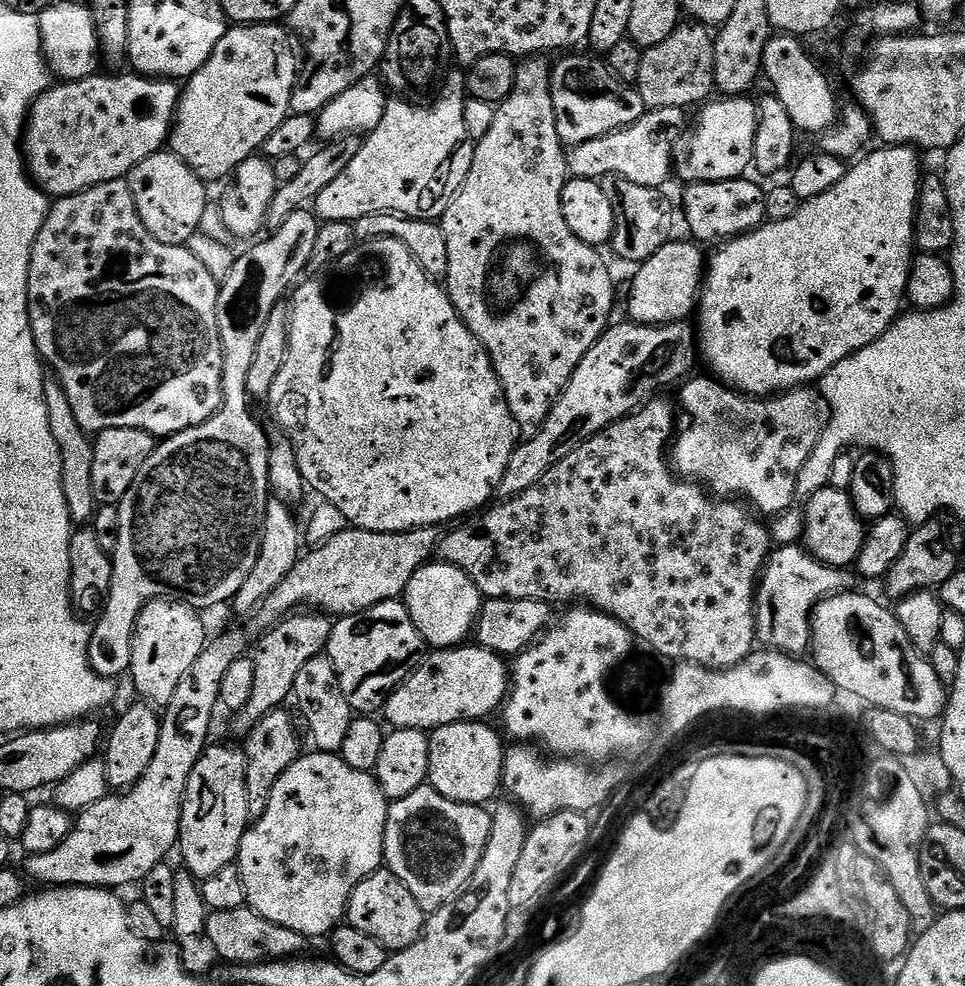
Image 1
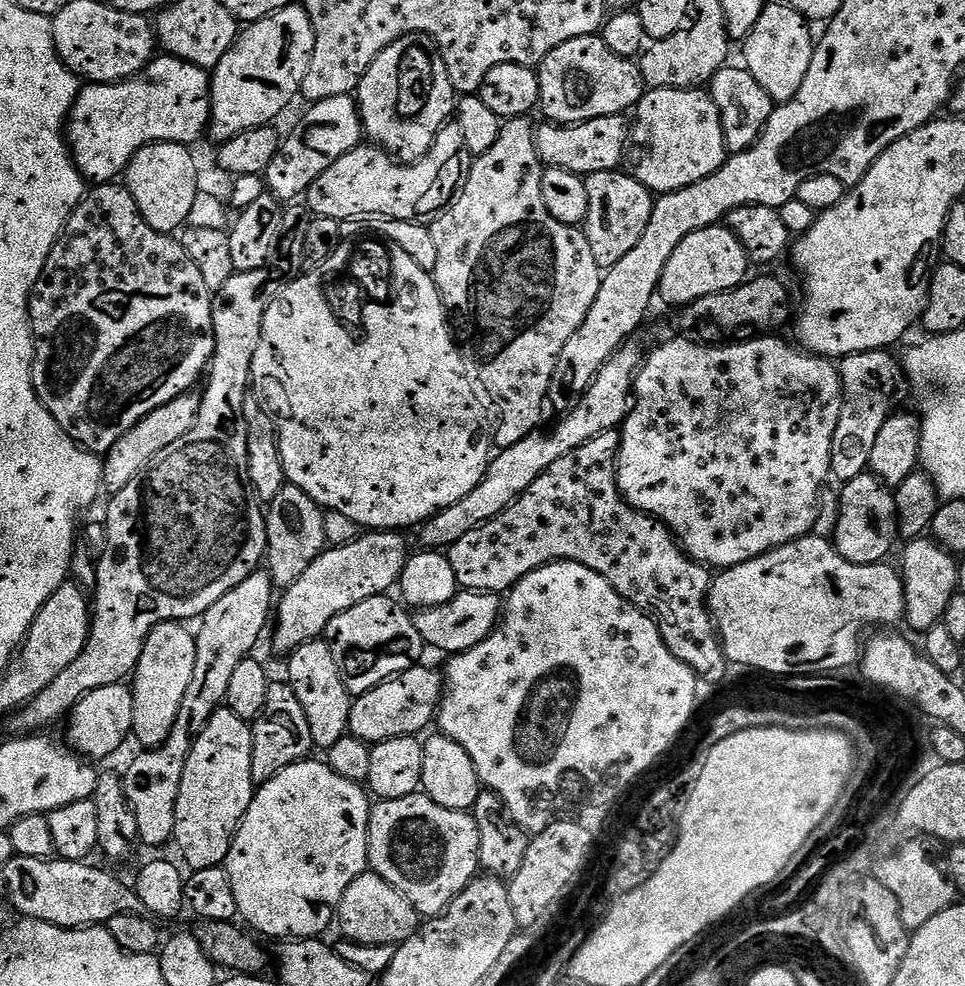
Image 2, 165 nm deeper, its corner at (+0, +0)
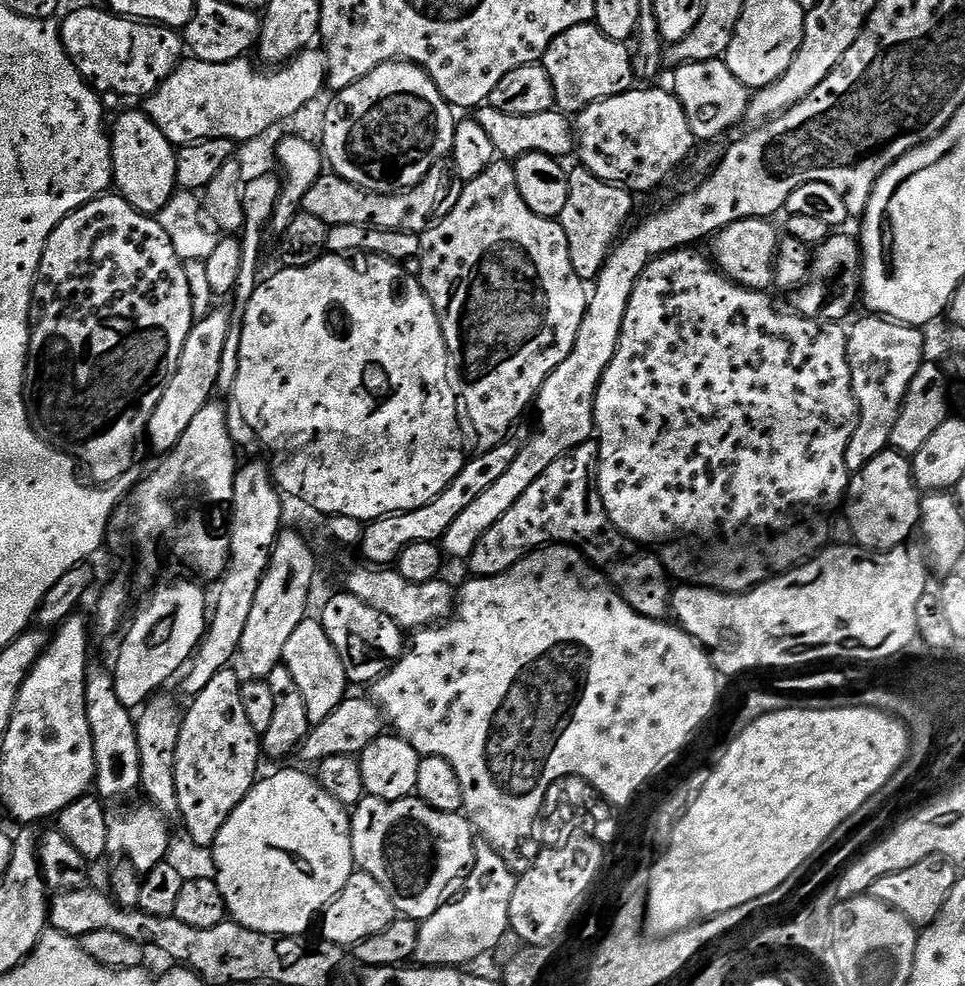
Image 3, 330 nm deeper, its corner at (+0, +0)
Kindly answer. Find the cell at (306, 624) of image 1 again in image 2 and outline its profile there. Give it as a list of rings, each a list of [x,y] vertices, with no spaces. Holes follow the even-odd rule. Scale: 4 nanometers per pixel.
[[[372,530],[346,546],[325,547],[320,556],[314,558],[314,562],[310,562],[310,566],[302,574],[302,578],[298,578],[288,589],[283,591],[284,598],[281,602],[279,599],[274,610],[274,627],[271,629],[271,632],[273,631],[273,650],[290,654],[294,650],[298,650],[300,646],[306,646],[306,642],[321,639],[326,626],[330,622],[334,622],[334,618],[338,618],[338,614],[350,610],[358,602],[366,602],[366,598],[391,593],[399,585],[400,575],[410,555],[408,540],[404,536],[407,535],[396,530]]]

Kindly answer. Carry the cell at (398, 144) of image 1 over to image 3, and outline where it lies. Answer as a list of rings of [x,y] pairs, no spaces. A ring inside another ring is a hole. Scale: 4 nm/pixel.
[[[441,162],[426,174],[426,178],[417,188],[409,188],[406,192],[398,192],[394,196],[379,196],[373,192],[364,192],[358,186],[346,182],[335,174],[325,174],[314,182],[304,193],[303,211],[314,214],[314,218],[322,218],[329,226],[358,226],[359,228],[381,228],[387,232],[415,232],[423,234],[436,224],[454,206],[458,206],[458,198],[462,194],[465,181],[460,179],[456,168],[450,162]]]

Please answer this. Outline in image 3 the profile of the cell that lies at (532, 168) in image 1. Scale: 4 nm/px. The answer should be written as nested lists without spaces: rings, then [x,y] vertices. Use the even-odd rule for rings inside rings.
[[[494,162],[478,178],[465,183],[462,194],[458,198],[458,206],[446,214],[436,224],[433,224],[427,232],[420,236],[420,254],[418,257],[420,272],[418,279],[421,286],[426,290],[434,310],[440,316],[440,329],[444,331],[444,341],[448,347],[448,370],[450,379],[456,389],[459,403],[462,405],[462,412],[468,415],[476,436],[480,439],[481,449],[492,448],[496,444],[503,444],[509,439],[512,427],[516,419],[524,411],[533,407],[540,387],[546,382],[546,378],[553,372],[560,363],[574,350],[574,342],[578,338],[578,330],[582,326],[582,318],[588,309],[589,289],[585,281],[574,274],[574,266],[570,262],[570,246],[566,242],[566,230],[555,219],[539,216],[522,202],[522,194],[518,194],[518,182],[516,181],[516,170],[511,163]]]

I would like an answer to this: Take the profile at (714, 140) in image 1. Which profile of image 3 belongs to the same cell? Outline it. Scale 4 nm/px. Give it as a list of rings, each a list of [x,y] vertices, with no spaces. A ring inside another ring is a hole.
[[[656,86],[633,87],[630,92],[594,102],[594,106],[586,106],[586,110],[575,113],[574,116],[574,148],[578,156],[580,152],[579,163],[582,167],[594,174],[594,178],[602,178],[602,182],[627,188],[633,194],[652,192],[663,180],[670,179],[675,174],[676,167],[687,162],[692,147],[697,147],[698,144],[678,98],[671,91],[663,92],[660,88],[652,87]]]

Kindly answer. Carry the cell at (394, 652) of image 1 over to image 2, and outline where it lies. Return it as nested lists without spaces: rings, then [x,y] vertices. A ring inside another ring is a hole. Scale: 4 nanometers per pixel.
[[[388,594],[366,598],[366,602],[358,602],[350,610],[338,614],[324,631],[323,639],[334,654],[334,662],[338,662],[342,682],[354,698],[417,667],[421,663],[420,655],[426,652],[424,639],[418,634],[409,609],[403,603],[395,604],[392,598]]]

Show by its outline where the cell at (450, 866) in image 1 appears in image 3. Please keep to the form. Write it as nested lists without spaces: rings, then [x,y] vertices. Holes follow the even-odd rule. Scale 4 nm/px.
[[[365,798],[356,805],[355,808],[351,809],[350,819],[352,822],[352,863],[359,871],[370,874],[370,878],[374,878],[374,882],[378,882],[378,886],[382,886],[382,890],[390,896],[390,902],[396,908],[397,913],[403,919],[414,920],[417,922],[423,922],[429,920],[440,905],[445,903],[448,891],[452,887],[459,885],[461,882],[468,879],[468,871],[474,866],[476,861],[476,846],[477,841],[474,839],[474,829],[471,824],[468,823],[467,819],[460,812],[438,812],[433,808],[425,804],[423,800],[419,798],[409,798],[407,800],[396,800],[393,804],[387,804],[385,800],[374,800],[371,798]]]

